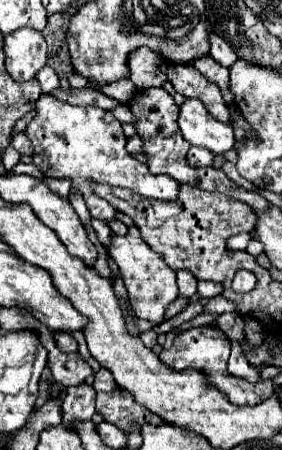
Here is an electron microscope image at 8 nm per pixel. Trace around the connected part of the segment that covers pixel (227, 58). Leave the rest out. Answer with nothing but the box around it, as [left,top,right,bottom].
[209,33,237,67]

